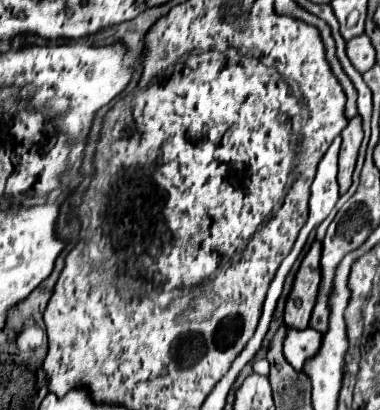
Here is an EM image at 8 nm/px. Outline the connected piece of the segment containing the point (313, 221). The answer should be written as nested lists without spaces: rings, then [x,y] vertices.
[[[336,138],[332,142],[332,146],[328,148],[328,152],[324,154],[324,158],[318,164],[318,172],[316,178],[312,182],[312,196],[310,196],[310,214],[308,214],[308,222],[304,224],[304,228],[298,234],[298,240],[292,248],[292,252],[284,258],[282,266],[294,266],[294,262],[298,260],[308,234],[330,214],[330,210],[334,208],[334,204],[340,198],[338,192],[338,150],[340,150],[340,140]]]

